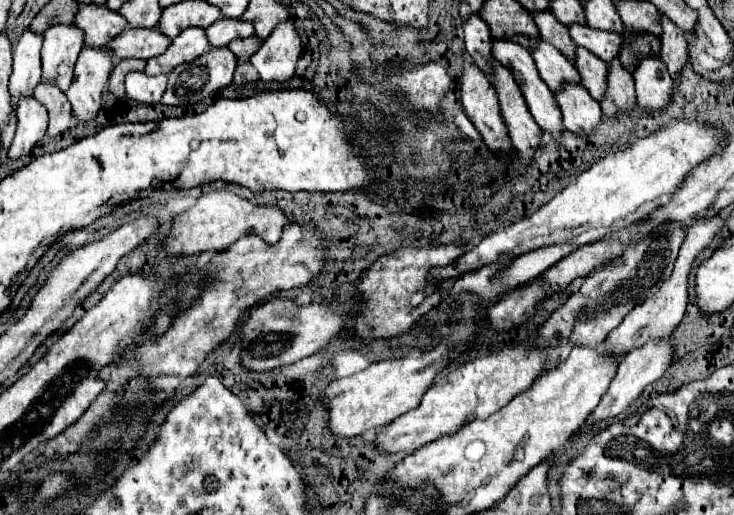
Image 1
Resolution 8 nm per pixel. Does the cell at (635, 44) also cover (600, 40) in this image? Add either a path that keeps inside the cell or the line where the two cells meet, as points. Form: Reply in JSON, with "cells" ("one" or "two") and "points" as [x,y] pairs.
{"cells":"two","points":[[618,58],[620,49],[623,47],[623,34]]}

